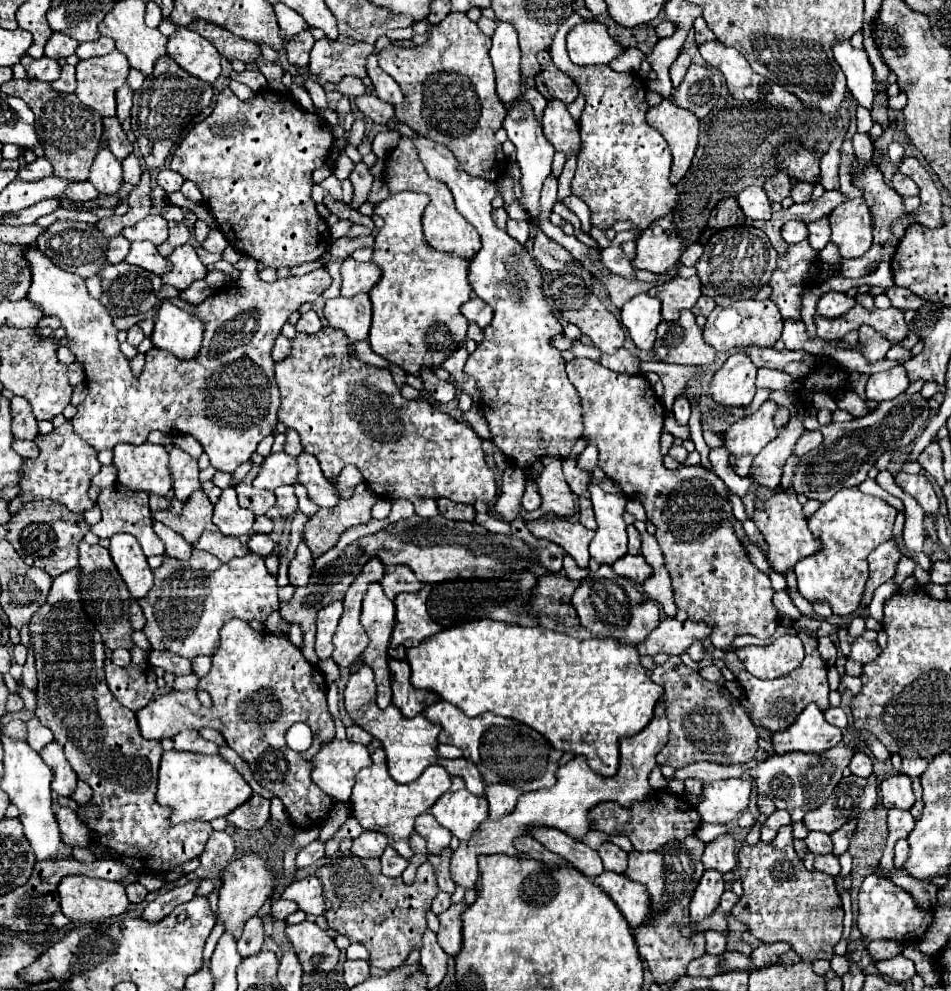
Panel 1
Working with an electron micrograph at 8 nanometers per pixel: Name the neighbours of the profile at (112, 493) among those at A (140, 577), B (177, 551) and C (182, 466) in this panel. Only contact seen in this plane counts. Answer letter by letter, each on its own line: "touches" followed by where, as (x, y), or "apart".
A: touches (136, 539)
B: touches (158, 537)
C: apart

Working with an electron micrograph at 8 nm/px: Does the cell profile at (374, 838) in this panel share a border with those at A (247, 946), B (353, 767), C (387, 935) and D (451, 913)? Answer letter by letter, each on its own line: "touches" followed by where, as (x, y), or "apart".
A: apart
B: apart
C: touches (363, 857)
D: apart

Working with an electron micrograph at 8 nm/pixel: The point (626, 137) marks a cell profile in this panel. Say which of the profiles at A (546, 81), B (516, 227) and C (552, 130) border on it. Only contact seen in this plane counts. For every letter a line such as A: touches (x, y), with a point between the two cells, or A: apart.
A: touches (565, 74)
B: apart
C: touches (576, 157)

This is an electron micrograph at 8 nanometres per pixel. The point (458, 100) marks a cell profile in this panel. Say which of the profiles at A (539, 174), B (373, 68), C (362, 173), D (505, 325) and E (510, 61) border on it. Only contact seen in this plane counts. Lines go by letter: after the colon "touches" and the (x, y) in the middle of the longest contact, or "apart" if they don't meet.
A: touches (504, 116)
B: touches (394, 81)
C: apart
D: touches (444, 145)
E: touches (495, 75)

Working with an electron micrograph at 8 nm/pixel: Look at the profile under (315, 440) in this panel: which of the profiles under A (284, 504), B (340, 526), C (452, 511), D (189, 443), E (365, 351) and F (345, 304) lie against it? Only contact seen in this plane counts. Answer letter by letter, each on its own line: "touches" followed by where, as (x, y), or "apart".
A: apart
B: touches (372, 490)
C: touches (454, 501)
D: apart
E: touches (363, 361)
F: touches (342, 331)

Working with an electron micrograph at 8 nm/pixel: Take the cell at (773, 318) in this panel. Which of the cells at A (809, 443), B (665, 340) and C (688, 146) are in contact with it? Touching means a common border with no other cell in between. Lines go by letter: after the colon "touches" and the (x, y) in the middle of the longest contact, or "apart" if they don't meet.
A: apart
B: touches (707, 343)
C: apart

